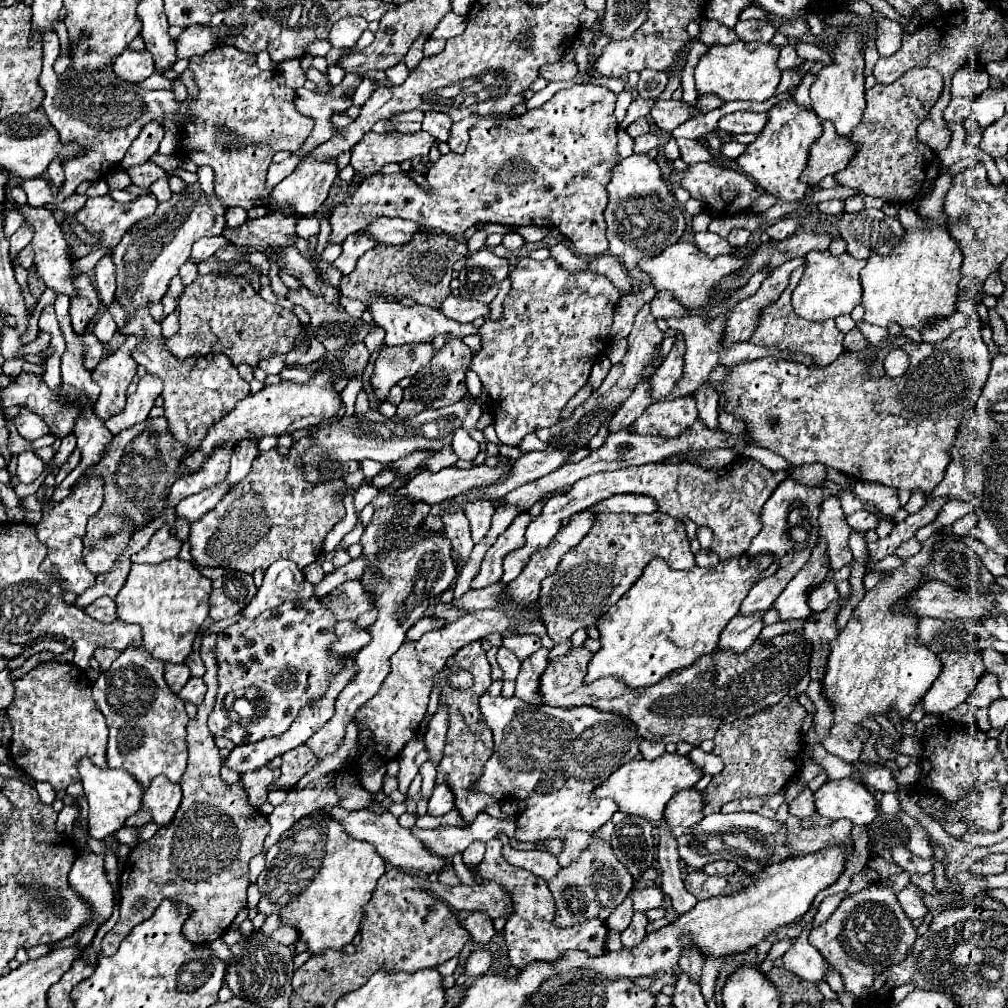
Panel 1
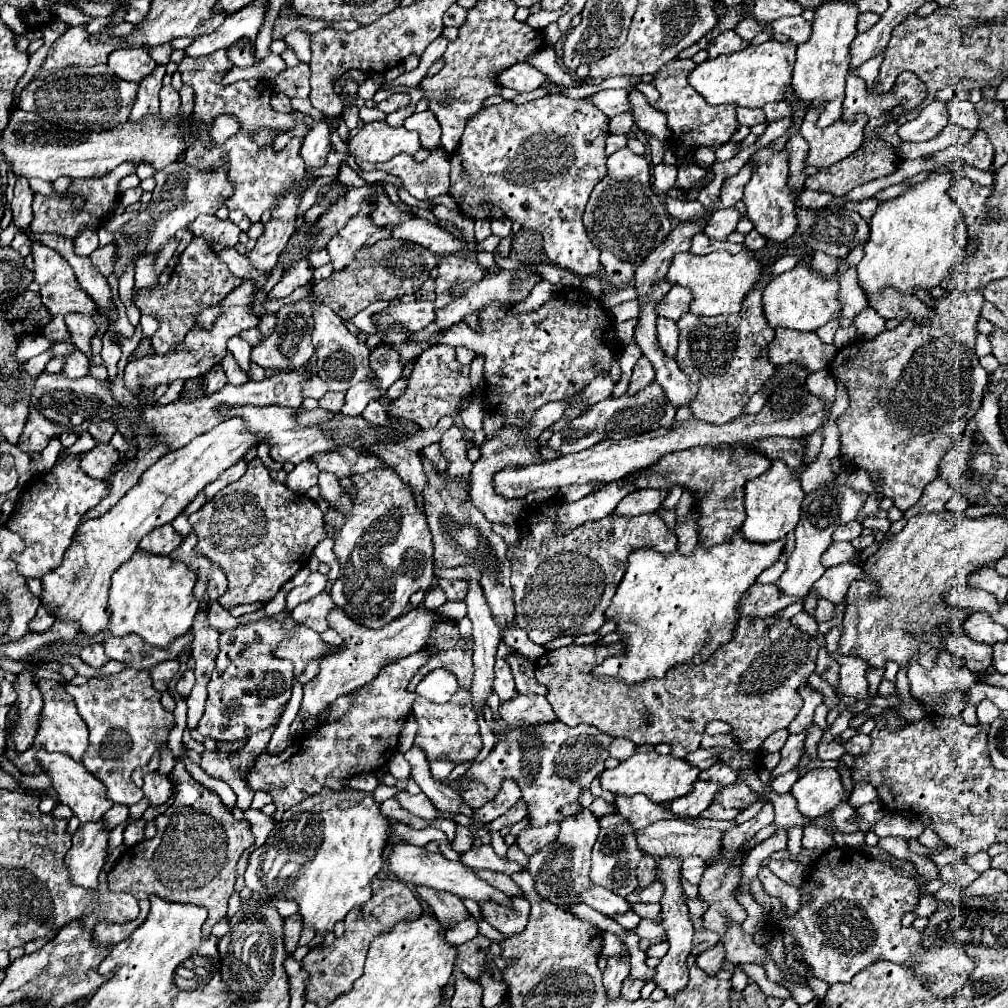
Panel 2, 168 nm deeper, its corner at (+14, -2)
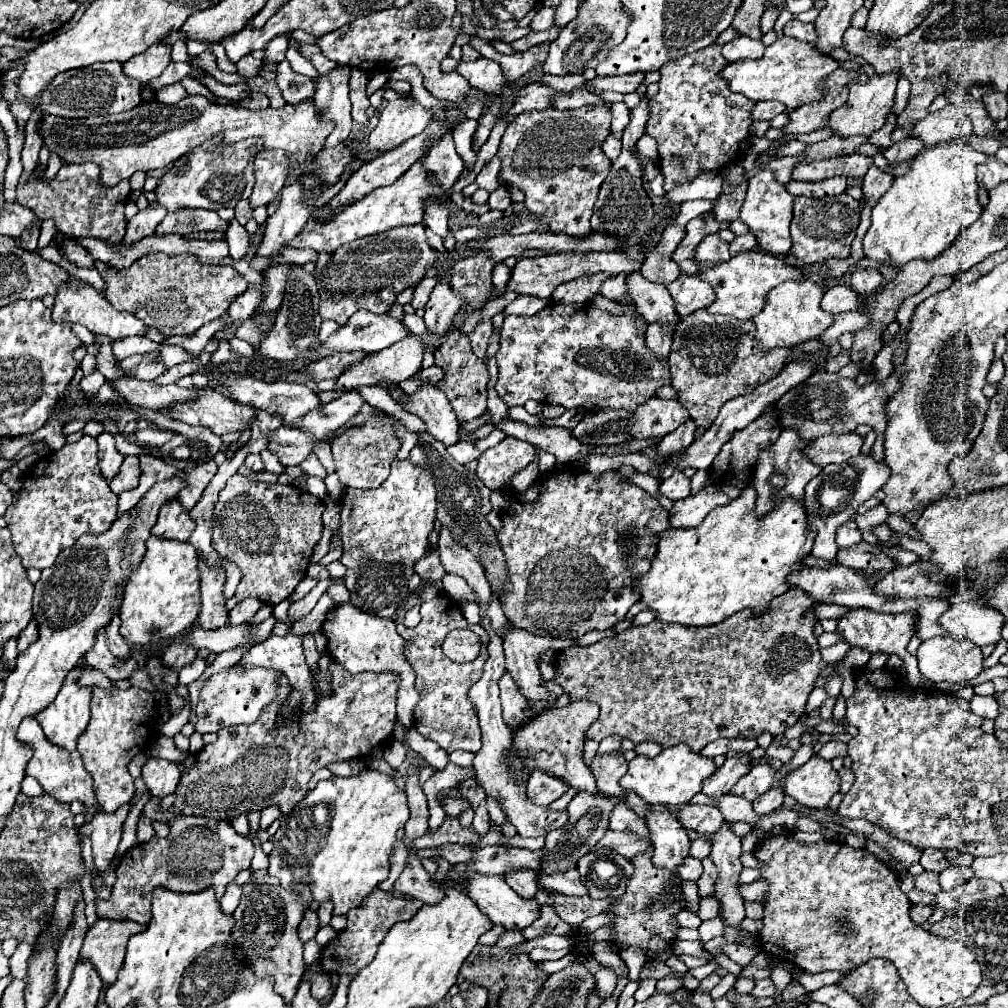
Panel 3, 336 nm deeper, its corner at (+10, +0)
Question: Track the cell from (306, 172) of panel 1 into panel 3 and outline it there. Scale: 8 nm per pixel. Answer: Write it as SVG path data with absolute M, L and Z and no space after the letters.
M339 66L337 70L319 78L313 104L317 116L323 122L333 124L333 132L325 138L323 148L337 146L351 134L353 118L351 118L351 100L349 100L349 74L351 74L349 66Z

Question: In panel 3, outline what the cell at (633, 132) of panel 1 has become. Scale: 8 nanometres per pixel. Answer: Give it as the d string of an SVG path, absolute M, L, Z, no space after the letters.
M617 102L617 104L611 104L611 114L613 114L611 134L621 136L621 132L625 130L625 126L629 122L629 108L623 102Z

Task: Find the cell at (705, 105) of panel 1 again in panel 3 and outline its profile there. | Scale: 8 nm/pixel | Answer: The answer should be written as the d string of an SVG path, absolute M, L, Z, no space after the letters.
M707 46L705 50L697 50L693 54L685 54L673 62L667 62L659 74L659 94L649 98L649 120L647 134L657 140L659 146L659 162L661 172L665 176L665 192L673 190L677 184L693 180L697 174L705 170L721 170L727 162L731 162L739 150L739 142L749 136L751 114L749 110L755 102L749 102L743 94L733 94L717 74L721 66L727 66L727 60L721 56L721 46Z

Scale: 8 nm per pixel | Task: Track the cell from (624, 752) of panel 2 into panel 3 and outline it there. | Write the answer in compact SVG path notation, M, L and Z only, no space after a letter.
M615 734L609 736L609 738L605 738L605 740L601 740L597 754L615 754L615 752L621 750L621 742L623 742L623 738L615 736Z

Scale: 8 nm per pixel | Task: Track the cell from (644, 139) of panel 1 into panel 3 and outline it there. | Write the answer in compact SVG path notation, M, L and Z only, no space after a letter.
M609 134L609 136L605 138L605 142L603 142L603 152L607 154L609 160L615 160L617 154L621 152L621 140L615 138L613 134Z

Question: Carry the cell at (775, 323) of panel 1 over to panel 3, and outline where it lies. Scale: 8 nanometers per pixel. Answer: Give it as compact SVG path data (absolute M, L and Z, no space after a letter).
M707 234L695 248L695 258L709 264L719 264L731 258L729 242L723 242L717 234Z

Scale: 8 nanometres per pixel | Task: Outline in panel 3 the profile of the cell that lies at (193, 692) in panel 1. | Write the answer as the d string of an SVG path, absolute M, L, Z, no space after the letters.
M195 658L195 662L193 662L193 664L185 666L185 668L179 672L179 678L177 678L177 680L179 680L179 684L187 686L189 682L197 680L197 678L203 674L205 666L207 666L207 662L205 662L205 660L201 660L201 658Z

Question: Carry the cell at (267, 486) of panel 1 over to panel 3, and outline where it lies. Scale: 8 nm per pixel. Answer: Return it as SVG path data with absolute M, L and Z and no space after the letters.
M235 474L227 480L227 486L219 492L219 500L213 510L213 548L243 572L243 578L235 592L237 602L243 602L245 598L257 598L275 606L281 600L289 598L297 582L305 576L305 570L311 564L313 548L321 540L323 510L323 500L309 494L307 490L299 490L289 484L285 486L257 482L243 474Z

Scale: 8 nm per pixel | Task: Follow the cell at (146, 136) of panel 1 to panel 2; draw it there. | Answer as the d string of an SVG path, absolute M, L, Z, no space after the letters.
M157 66L153 74L145 76L139 82L139 92L137 92L129 120L137 120L137 118L147 116L149 112L159 110L159 90L161 90L163 76L165 76L165 66Z

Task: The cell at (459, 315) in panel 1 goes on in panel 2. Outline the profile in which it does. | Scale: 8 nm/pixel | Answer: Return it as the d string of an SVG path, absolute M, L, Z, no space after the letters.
M399 302L393 306L389 304L383 312L379 312L375 324L385 336L385 328L389 328L389 324L401 324L401 328L413 328L413 332L419 332L429 326L433 318L433 302Z

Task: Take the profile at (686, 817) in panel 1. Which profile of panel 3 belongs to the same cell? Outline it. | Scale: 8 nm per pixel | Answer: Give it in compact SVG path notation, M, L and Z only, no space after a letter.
M737 754L735 758L727 758L727 762L703 782L701 792L713 800L719 800L721 796L729 794L731 788L737 784L737 780L745 776L749 770L751 770L749 754Z

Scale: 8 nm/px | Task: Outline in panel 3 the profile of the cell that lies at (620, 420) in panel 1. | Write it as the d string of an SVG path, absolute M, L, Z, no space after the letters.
M649 324L647 334L645 334L645 344L647 344L647 348L653 352L653 356L659 362L665 362L667 360L667 356L671 352L671 340L673 340L673 332L665 334L665 332L659 330L659 326Z

